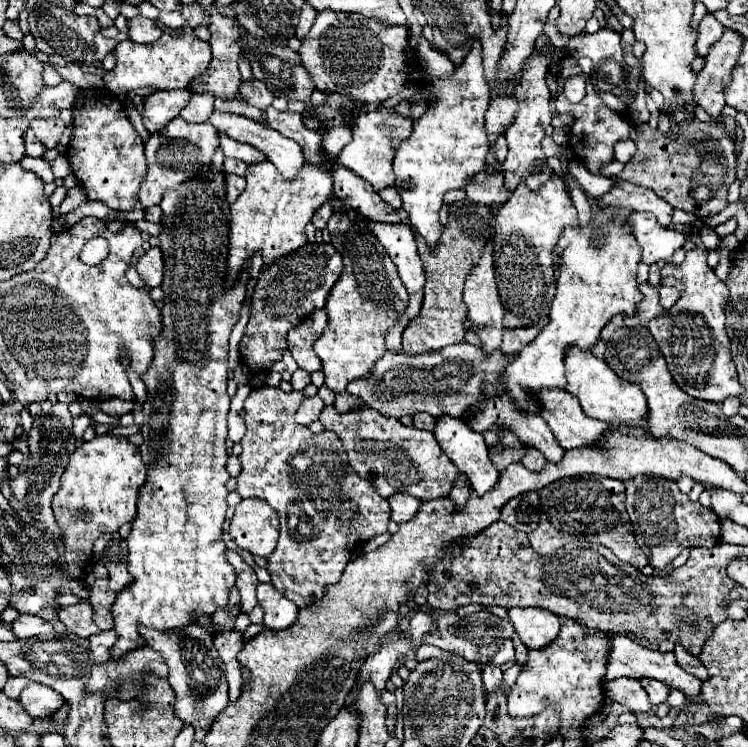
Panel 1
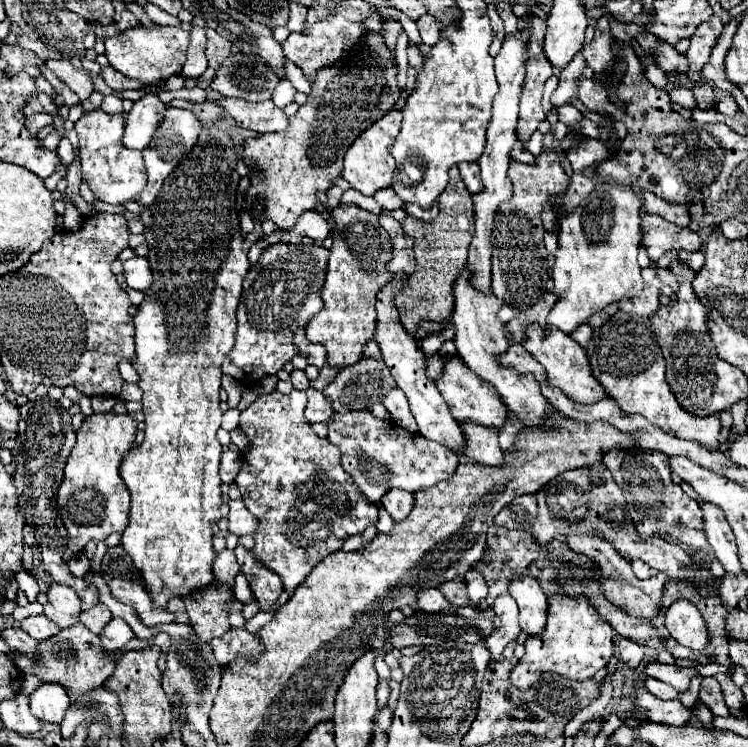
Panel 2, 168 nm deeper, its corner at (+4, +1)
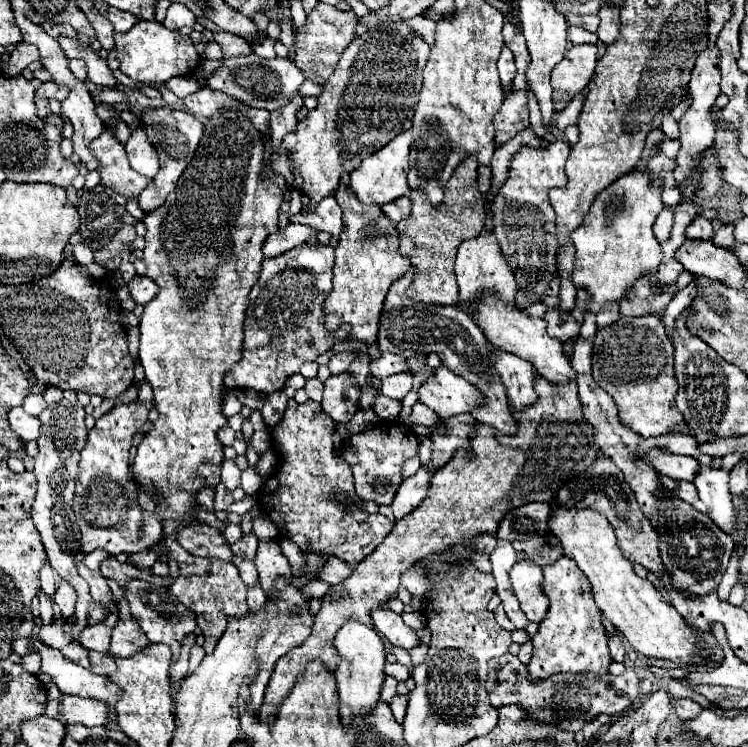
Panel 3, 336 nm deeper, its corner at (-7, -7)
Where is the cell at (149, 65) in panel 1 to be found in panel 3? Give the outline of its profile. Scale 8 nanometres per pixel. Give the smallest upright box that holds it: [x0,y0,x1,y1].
[116,21,200,81]

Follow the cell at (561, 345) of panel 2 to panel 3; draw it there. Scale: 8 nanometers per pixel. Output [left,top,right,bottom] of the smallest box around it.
[472,297,576,383]

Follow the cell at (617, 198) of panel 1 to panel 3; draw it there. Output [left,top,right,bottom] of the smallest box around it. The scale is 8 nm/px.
[686,215,714,239]

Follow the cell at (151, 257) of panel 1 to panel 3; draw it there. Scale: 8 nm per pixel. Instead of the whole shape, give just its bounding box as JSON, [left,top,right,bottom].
[128,275,158,305]

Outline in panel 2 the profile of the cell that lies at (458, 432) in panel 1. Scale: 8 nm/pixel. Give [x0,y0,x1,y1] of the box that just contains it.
[375,273,465,455]

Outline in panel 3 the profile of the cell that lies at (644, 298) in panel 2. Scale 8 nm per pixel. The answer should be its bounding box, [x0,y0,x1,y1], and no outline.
[656,47,720,283]

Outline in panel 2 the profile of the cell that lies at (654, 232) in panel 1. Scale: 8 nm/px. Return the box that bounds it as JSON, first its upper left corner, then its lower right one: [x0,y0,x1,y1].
[641,213,701,261]

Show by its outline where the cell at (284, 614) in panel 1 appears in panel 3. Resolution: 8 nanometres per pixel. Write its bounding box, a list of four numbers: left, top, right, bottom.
[254,541,292,595]

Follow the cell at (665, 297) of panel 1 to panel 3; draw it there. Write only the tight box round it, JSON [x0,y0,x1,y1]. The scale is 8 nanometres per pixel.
[592,315,688,437]

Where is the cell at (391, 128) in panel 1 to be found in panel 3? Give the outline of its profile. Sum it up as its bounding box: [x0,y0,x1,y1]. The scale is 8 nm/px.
[350,133,412,205]

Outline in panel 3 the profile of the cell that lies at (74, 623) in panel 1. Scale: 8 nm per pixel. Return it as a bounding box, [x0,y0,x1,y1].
[54,581,76,617]

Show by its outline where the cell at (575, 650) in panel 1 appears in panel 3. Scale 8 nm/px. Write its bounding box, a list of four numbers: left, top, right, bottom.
[528,557,608,681]

